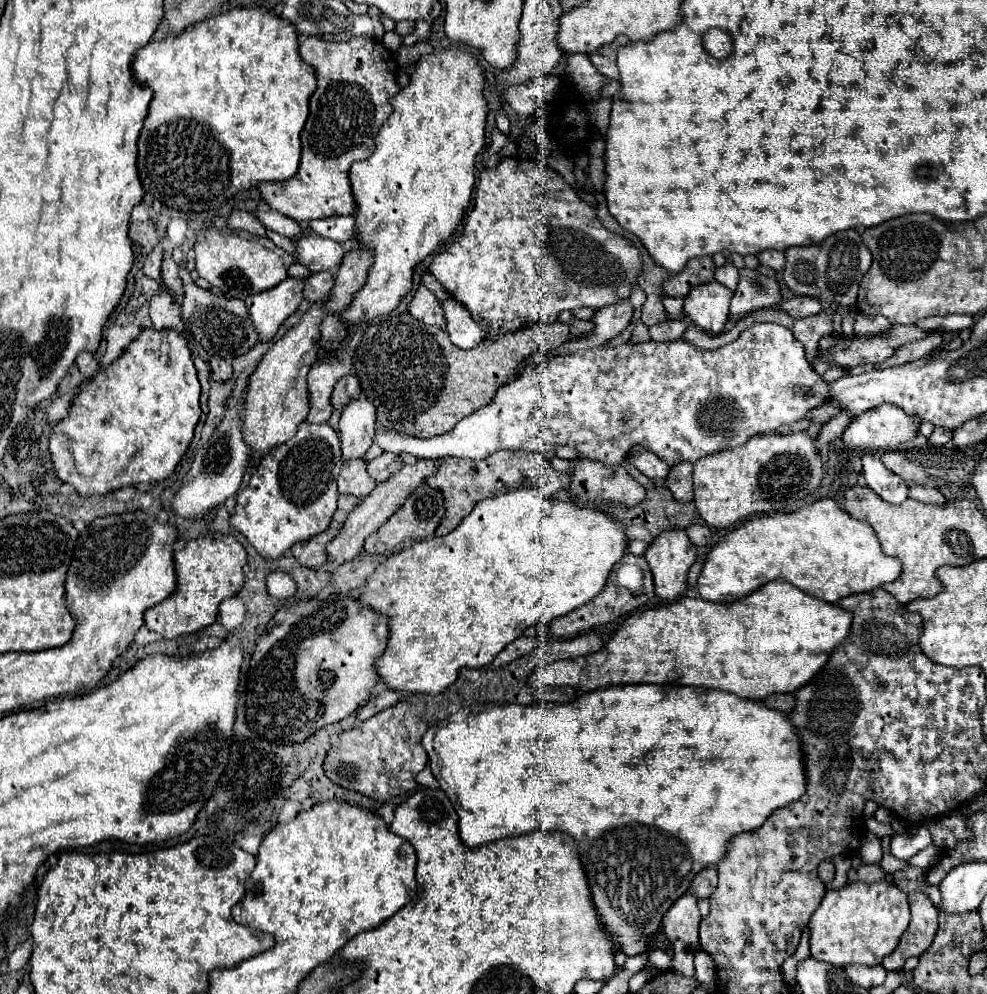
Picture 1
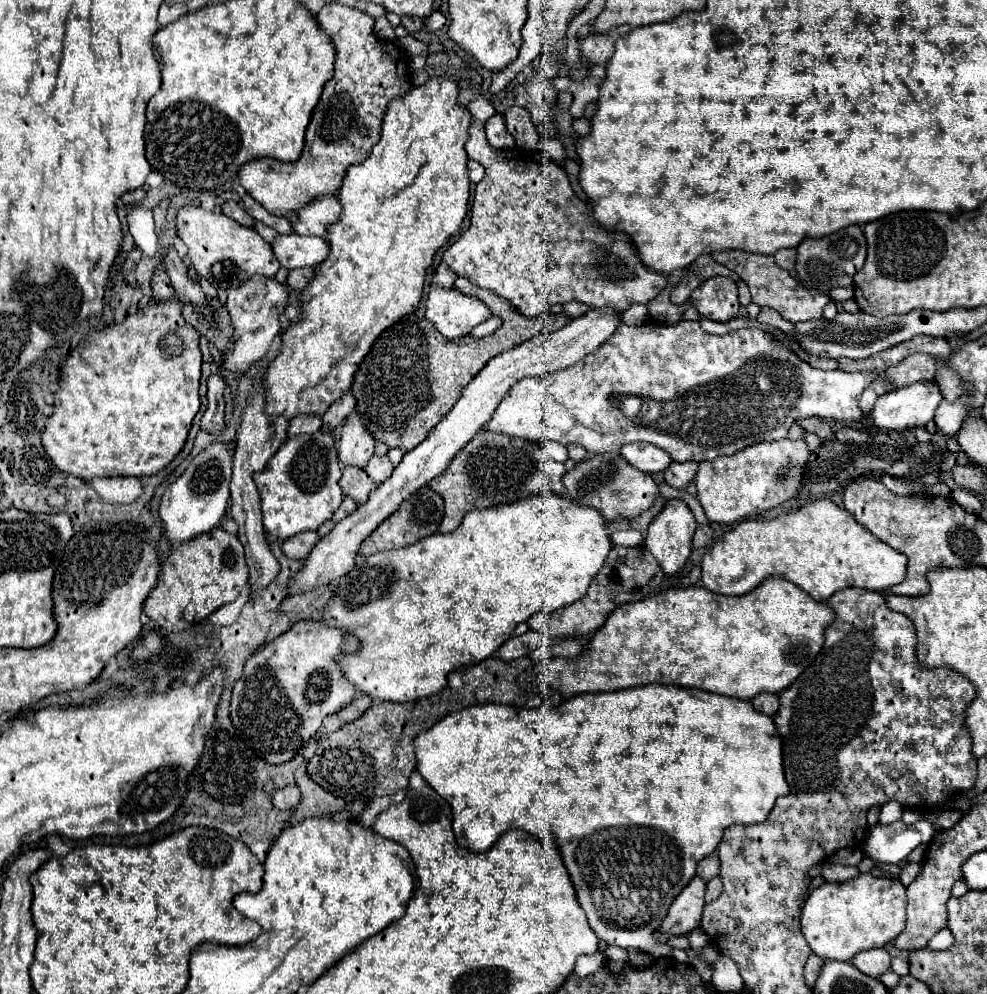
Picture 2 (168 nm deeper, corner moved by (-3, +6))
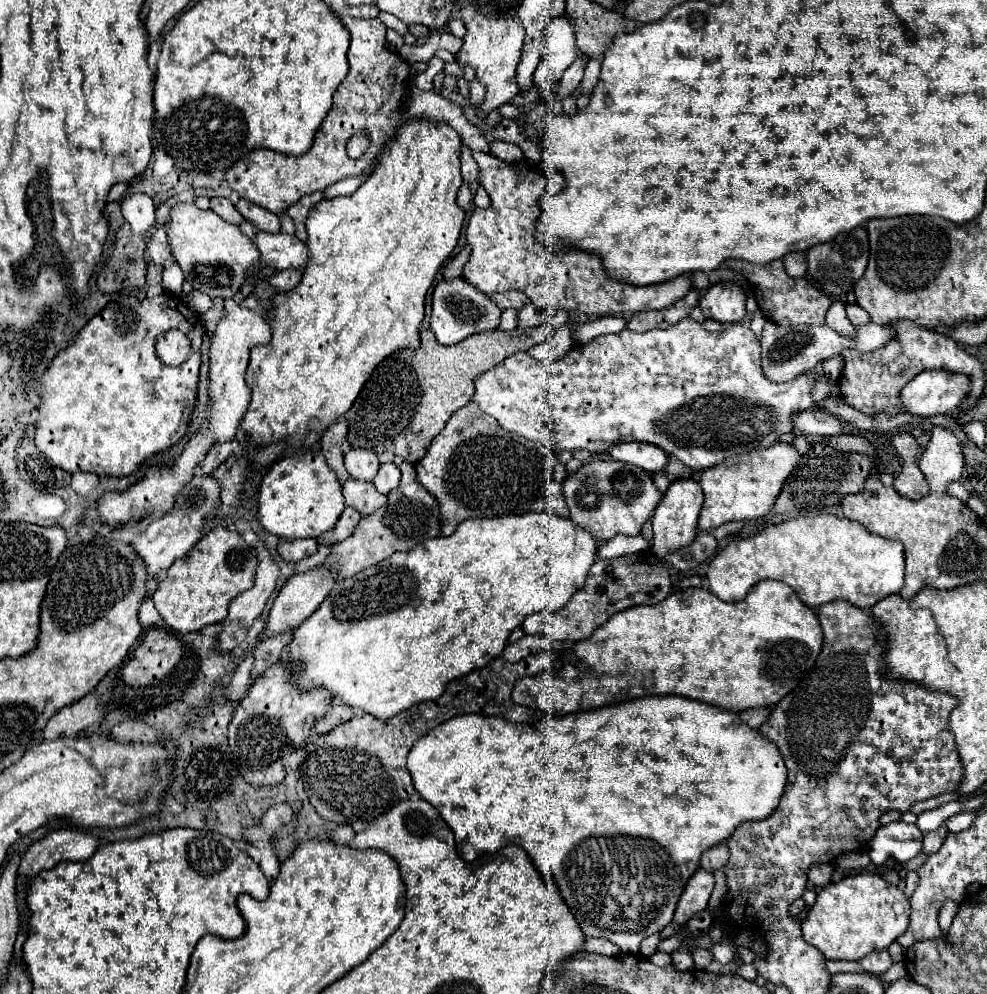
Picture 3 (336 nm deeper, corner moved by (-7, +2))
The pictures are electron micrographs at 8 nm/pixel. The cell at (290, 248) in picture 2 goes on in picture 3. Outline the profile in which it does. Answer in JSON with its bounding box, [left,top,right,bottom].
[254,232,310,270]

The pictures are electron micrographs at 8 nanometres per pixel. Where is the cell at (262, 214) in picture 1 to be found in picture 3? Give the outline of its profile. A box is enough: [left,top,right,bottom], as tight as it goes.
[236,200,282,234]

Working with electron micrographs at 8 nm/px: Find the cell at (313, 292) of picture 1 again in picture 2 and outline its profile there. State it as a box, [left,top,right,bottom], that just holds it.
[286,268,314,292]

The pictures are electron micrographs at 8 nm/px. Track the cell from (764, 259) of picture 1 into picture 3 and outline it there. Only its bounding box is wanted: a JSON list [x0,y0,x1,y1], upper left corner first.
[784,252,806,278]

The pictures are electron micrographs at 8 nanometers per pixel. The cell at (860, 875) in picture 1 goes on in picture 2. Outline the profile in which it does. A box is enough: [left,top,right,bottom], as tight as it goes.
[820,864,858,882]

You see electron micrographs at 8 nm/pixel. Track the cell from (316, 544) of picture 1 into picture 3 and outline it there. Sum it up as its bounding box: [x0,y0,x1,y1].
[278,538,318,562]

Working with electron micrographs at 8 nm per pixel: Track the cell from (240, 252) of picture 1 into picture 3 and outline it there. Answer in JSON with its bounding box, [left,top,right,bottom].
[168,204,262,298]

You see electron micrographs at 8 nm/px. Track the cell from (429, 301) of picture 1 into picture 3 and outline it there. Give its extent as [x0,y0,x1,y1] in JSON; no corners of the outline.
[430,278,502,346]

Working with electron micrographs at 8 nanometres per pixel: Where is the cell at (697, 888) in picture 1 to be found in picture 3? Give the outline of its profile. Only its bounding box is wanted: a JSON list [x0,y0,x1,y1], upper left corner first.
[700,844,728,872]

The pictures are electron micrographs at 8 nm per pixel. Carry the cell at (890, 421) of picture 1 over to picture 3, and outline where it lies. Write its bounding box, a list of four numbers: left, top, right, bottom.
[900,370,968,416]

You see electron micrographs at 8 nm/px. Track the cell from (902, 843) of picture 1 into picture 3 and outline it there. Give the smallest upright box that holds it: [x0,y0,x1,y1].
[868,822,922,866]

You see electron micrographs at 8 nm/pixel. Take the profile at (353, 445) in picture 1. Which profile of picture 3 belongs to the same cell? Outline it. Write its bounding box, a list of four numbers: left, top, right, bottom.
[344,448,378,480]

